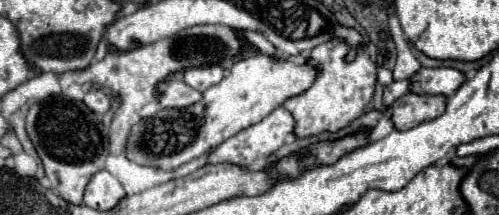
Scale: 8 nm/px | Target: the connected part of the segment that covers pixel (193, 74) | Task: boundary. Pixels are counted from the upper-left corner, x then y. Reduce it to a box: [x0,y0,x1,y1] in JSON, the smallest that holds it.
[184,65,224,91]

